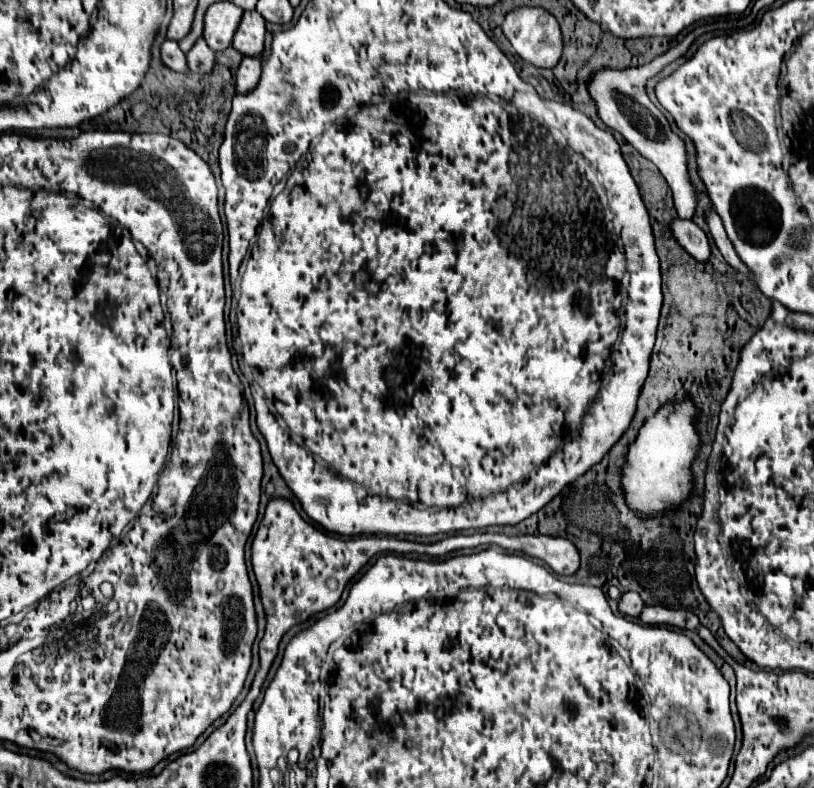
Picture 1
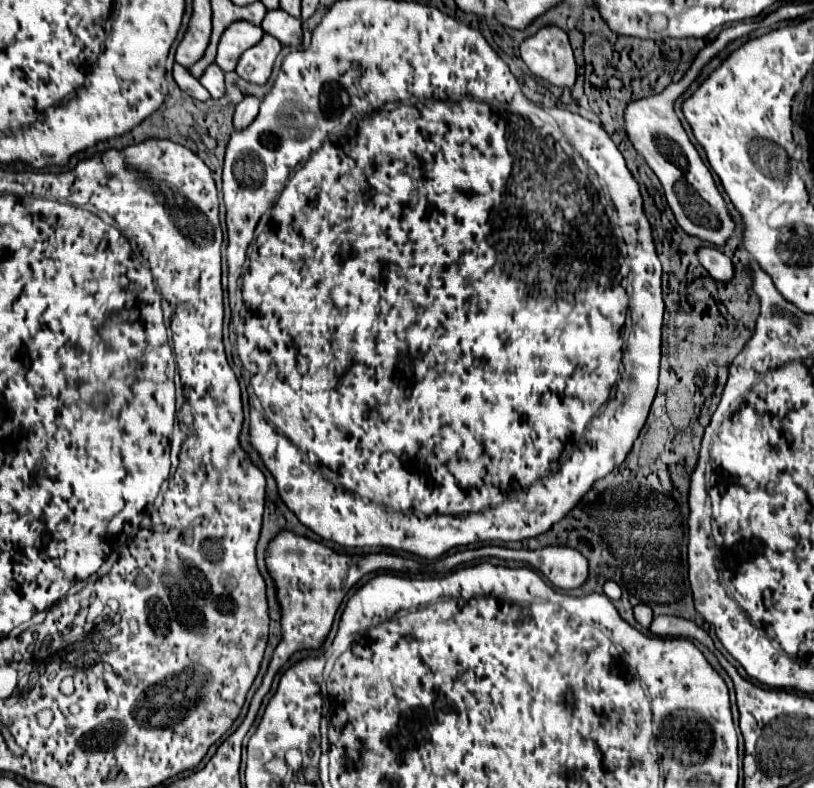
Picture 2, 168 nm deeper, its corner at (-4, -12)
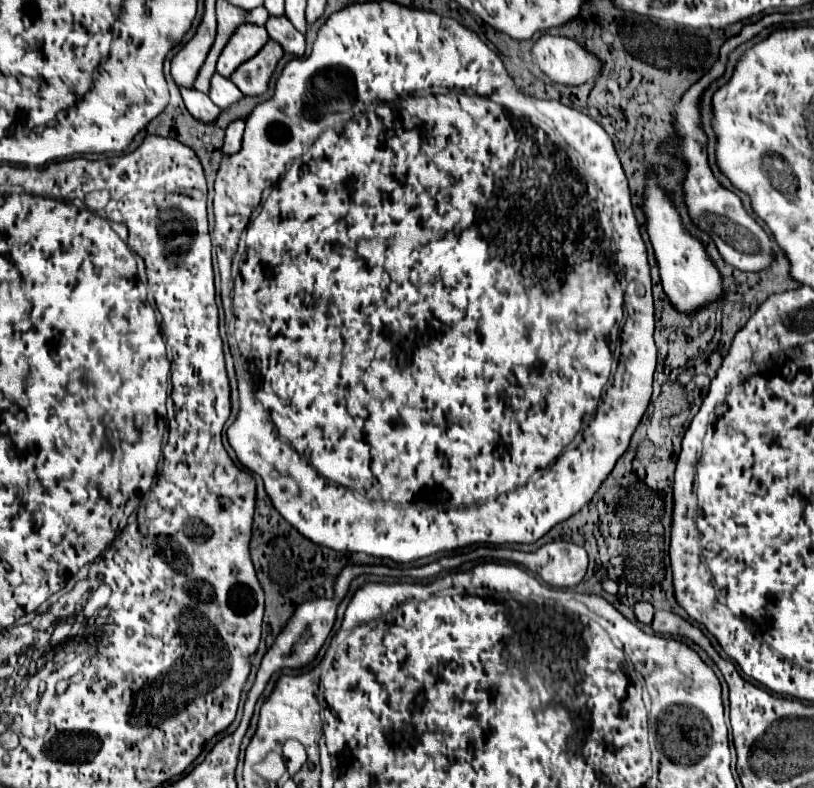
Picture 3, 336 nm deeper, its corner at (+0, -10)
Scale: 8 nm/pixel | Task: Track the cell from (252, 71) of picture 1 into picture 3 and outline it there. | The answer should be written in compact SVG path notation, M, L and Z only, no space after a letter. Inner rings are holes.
M237 118L227 126L225 134L225 144L223 144L223 154L235 154L241 148L243 140L243 130L245 130L245 120Z

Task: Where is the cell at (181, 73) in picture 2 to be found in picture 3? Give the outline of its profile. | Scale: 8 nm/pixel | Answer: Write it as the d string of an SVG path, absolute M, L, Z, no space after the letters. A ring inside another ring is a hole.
M181 86L179 90L181 90L187 110L201 122L213 122L219 116L219 108L211 102L211 98L207 94L203 94L195 88L185 88L185 86Z

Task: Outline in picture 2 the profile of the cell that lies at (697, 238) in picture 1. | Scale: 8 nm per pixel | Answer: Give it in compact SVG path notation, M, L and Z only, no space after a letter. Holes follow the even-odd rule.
M701 248L699 250L699 260L701 266L715 278L715 280L725 280L729 282L735 274L733 262L729 256L725 256L719 248Z

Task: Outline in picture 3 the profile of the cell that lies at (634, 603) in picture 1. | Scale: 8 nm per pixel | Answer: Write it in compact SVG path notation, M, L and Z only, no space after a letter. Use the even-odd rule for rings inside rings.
M637 602L635 604L635 616L637 616L637 620L639 622L643 622L643 624L651 624L651 620L653 620L653 606L649 604L649 602Z

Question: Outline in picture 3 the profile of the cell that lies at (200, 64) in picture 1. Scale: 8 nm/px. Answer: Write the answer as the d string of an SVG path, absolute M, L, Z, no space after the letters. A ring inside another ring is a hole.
M213 74L211 78L211 88L209 88L209 98L219 106L219 108L229 108L233 102L237 102L241 98L241 90L225 76L221 74Z

